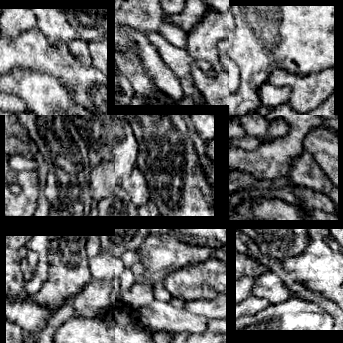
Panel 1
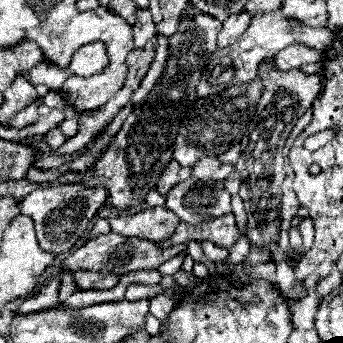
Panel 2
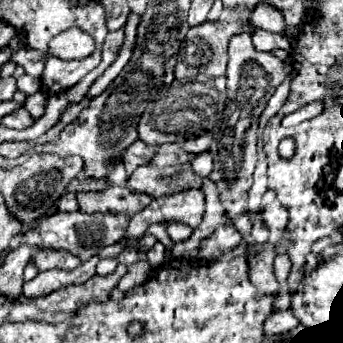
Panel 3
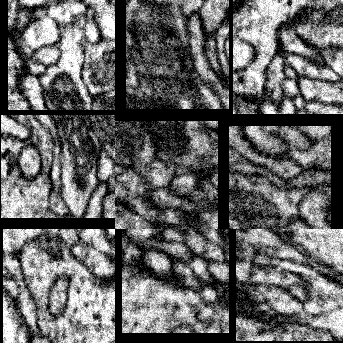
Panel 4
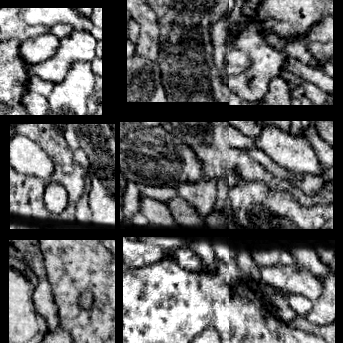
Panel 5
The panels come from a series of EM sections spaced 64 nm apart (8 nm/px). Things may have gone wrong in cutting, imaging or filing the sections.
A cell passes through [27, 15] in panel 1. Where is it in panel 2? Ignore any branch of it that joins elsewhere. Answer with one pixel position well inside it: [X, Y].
[311, 10]

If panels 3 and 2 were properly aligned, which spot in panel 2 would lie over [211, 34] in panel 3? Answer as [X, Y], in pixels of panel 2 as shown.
[238, 54]

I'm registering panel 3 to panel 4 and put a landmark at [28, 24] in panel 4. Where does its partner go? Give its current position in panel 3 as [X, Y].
[283, 5]

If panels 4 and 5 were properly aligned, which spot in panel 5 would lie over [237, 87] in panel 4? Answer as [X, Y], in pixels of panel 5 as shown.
[242, 95]

